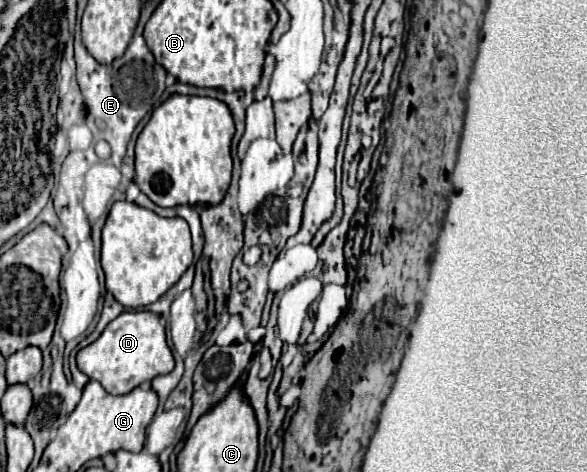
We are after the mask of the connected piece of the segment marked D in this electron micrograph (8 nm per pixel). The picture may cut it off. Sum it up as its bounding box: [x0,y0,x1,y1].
[76,310,174,394]

